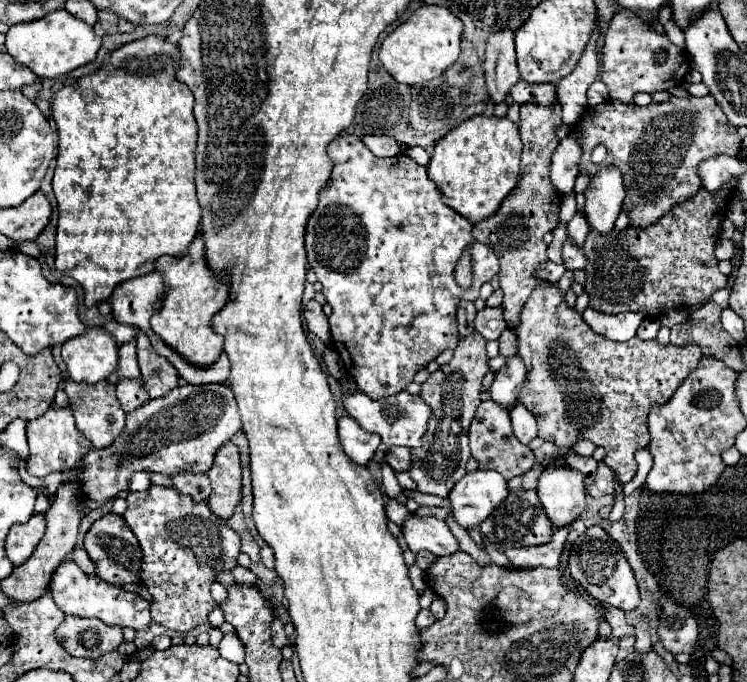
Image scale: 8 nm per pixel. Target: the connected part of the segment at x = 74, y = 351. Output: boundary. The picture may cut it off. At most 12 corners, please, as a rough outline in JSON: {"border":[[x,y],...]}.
{"border":[[101,326],[67,340],[71,380],[97,384],[117,370],[119,346]]}

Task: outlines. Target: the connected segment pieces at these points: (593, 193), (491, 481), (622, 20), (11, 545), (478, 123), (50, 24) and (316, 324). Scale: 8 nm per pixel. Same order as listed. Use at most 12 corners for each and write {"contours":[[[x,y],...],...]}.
{"contours":[[[601,168],[585,190],[591,228],[609,232],[625,200],[623,174]],[[493,470],[467,472],[449,492],[463,528],[479,526],[507,480]],[[631,10],[609,22],[601,80],[633,102],[681,86],[685,50]],[[33,514],[7,534],[7,556],[19,566],[41,542],[45,516]],[[473,116],[427,166],[449,208],[477,224],[519,180],[509,118]],[[65,10],[9,28],[5,48],[39,78],[93,62],[101,36]],[[317,300],[303,308],[307,328],[329,344],[329,324]]]}

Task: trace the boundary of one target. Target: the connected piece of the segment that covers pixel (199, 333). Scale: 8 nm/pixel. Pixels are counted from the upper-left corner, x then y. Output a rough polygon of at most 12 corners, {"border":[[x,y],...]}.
{"border":[[201,234],[159,258],[167,292],[153,332],[193,366],[223,352],[209,322],[229,284],[207,268]]}

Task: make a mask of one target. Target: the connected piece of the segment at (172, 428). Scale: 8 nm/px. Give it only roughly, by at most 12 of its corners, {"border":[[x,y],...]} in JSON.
{"border":[[177,386],[129,412],[111,446],[49,474],[85,508],[133,472],[207,472],[241,430],[229,386]]}

